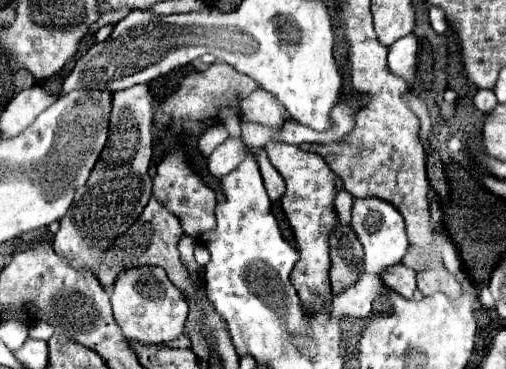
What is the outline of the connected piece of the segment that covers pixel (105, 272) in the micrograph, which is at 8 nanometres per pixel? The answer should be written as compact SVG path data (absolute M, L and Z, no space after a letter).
M155 198L149 200L149 204L145 206L143 214L139 216L139 220L123 234L115 240L115 244L103 254L101 262L95 266L95 274L99 276L101 284L105 288L113 288L117 274L137 268L137 266L161 266L169 280L183 292L185 300L189 302L191 296L189 292L193 292L193 282L189 280L189 274L185 272L185 268L181 268L181 260L179 260L179 252L177 252L177 240L181 238L183 228L177 220L177 216L169 214L165 210L165 206L161 206L161 202L157 202Z

